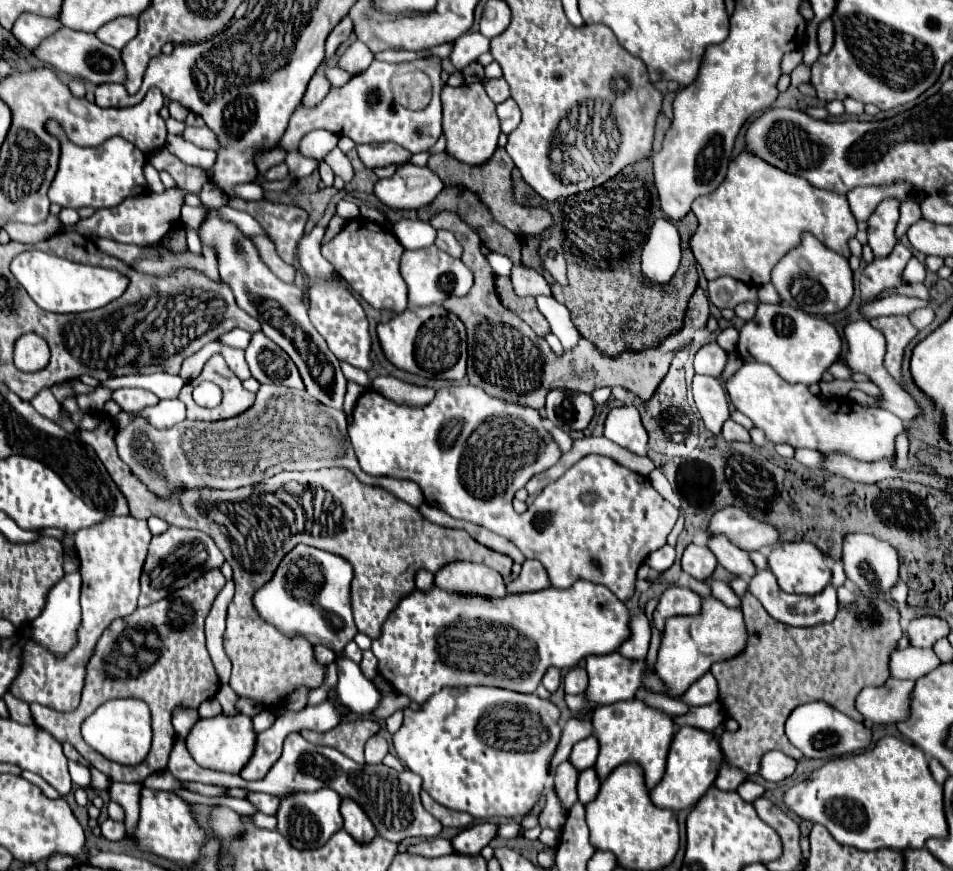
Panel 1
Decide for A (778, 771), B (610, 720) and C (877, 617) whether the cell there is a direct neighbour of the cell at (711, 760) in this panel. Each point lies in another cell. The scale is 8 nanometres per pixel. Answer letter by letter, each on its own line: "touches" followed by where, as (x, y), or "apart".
A: apart
B: touches (666, 759)
C: touches (722, 751)

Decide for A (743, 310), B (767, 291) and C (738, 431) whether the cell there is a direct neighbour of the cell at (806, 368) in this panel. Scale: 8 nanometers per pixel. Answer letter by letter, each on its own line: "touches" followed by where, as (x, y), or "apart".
A: touches (753, 315)
B: touches (770, 303)
C: apart

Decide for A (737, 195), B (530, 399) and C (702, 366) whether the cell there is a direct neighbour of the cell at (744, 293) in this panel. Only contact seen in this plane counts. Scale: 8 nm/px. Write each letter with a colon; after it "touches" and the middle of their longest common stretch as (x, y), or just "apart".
A: touches (734, 278)
B: touches (708, 298)
C: apart

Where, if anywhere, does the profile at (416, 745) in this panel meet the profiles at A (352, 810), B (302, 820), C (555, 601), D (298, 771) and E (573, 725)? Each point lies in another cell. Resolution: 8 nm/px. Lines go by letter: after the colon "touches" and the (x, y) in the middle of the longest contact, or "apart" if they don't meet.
A: apart
B: apart
C: touches (478, 685)
D: touches (415, 774)
E: touches (554, 754)

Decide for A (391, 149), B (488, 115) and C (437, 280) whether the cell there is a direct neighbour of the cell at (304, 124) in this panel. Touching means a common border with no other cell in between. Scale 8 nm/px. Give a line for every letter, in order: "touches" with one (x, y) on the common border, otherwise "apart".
A: touches (388, 141)
B: touches (442, 108)
C: apart

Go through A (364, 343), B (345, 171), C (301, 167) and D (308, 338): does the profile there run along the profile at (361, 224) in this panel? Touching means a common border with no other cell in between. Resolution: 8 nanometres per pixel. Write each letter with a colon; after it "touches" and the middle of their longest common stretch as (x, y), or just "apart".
A: touches (334, 269)
B: apart
C: apart
D: apart

